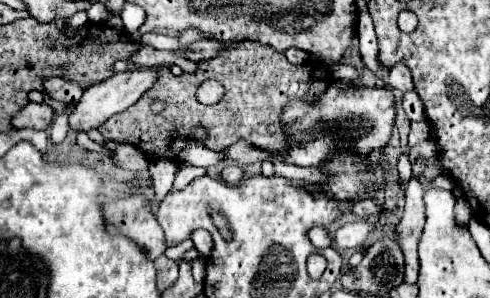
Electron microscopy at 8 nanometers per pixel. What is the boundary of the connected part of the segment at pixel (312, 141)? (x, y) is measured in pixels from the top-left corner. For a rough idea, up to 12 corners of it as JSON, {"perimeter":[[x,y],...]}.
{"perimeter":[[337,82],[281,118],[283,162],[321,166],[391,138],[395,96]]}

